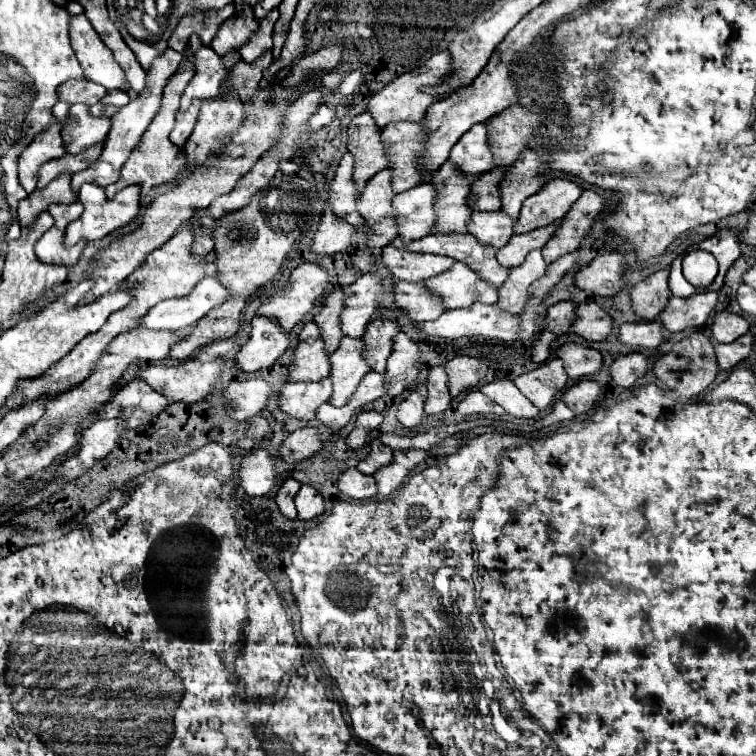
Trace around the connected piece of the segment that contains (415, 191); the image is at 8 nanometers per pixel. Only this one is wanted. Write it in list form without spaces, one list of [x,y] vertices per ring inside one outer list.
[[[423,183],[405,193],[397,195],[397,217],[401,219],[401,237],[421,239],[435,229],[435,197],[437,189],[433,183]]]

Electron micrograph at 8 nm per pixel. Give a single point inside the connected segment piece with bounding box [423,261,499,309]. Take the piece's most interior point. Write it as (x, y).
(460, 286)

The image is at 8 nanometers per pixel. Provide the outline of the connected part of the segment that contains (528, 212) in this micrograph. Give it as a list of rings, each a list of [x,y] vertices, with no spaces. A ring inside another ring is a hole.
[[[551,179],[537,195],[525,199],[521,217],[517,219],[517,233],[529,233],[549,223],[561,221],[571,205],[579,199],[581,187],[571,179]]]

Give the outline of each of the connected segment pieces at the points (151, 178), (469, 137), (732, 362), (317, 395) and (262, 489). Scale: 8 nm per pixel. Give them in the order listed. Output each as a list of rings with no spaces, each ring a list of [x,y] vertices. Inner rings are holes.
[[[185,69],[181,71],[179,75],[171,77],[167,87],[165,87],[165,93],[163,93],[163,103],[161,103],[161,109],[159,113],[153,117],[153,121],[149,123],[145,135],[141,137],[139,145],[133,149],[133,155],[127,159],[127,163],[123,165],[121,169],[121,177],[117,183],[109,185],[105,189],[107,197],[113,197],[117,191],[121,191],[123,187],[129,187],[129,185],[137,185],[141,187],[141,197],[145,197],[153,187],[159,187],[163,183],[171,183],[179,177],[185,177],[187,175],[187,167],[185,163],[177,163],[177,155],[179,155],[179,147],[173,147],[173,143],[169,141],[169,133],[173,131],[173,125],[175,125],[175,113],[179,111],[179,99],[183,95],[183,89],[187,87],[189,79],[191,79],[193,71]]]
[[[489,123],[473,125],[451,149],[451,163],[461,163],[469,175],[479,175],[495,169],[495,155],[489,143]]]
[[[745,333],[741,337],[737,337],[731,343],[717,343],[715,345],[715,355],[717,355],[717,363],[721,369],[733,369],[737,363],[741,363],[753,349],[753,335]]]
[[[331,377],[321,381],[301,381],[301,383],[287,383],[279,393],[279,407],[287,415],[295,419],[315,419],[317,409],[321,403],[329,401],[333,393]]]
[[[255,449],[253,453],[245,455],[239,467],[243,489],[247,493],[269,493],[269,489],[277,481],[273,463],[275,457],[267,449]]]

